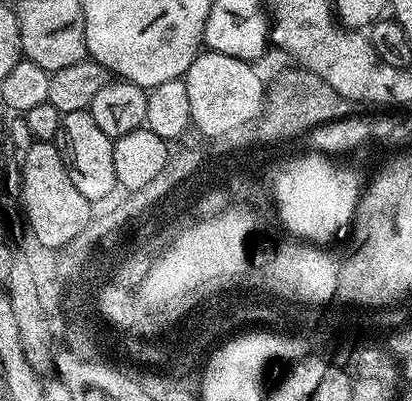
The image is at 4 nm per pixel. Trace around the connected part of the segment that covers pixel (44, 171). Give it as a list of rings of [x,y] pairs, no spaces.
[[[40,140],[29,145],[26,153],[21,153],[22,194],[20,205],[26,211],[26,220],[30,223],[28,232],[48,247],[64,246],[76,238],[83,225],[91,218],[92,201],[84,198],[80,190],[76,190],[72,178],[68,178],[68,170],[64,166],[64,158],[60,158],[57,143]]]

